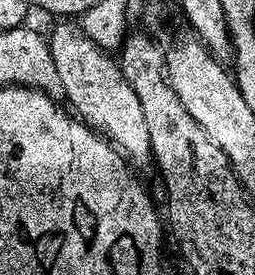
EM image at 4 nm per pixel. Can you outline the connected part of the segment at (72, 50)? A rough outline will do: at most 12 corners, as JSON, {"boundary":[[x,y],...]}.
{"boundary":[[71,21],[50,28],[70,110],[124,159],[152,162],[118,62]]}

